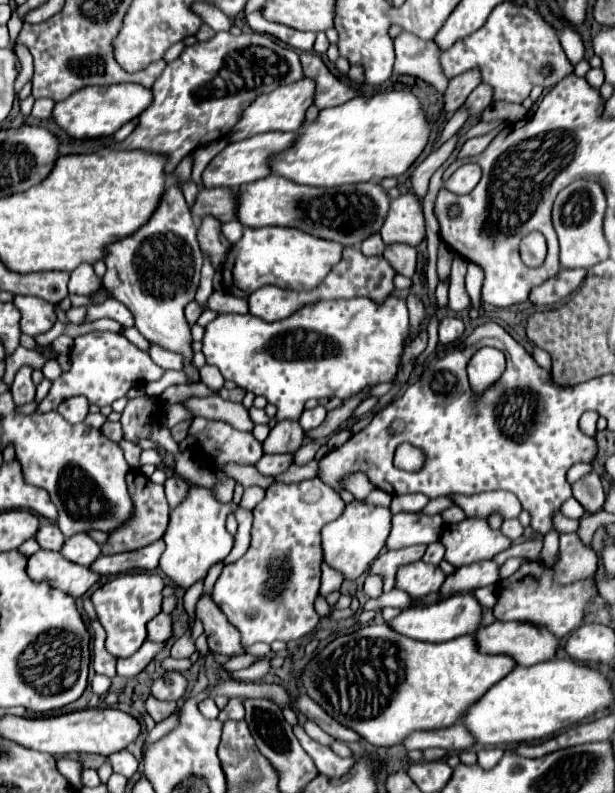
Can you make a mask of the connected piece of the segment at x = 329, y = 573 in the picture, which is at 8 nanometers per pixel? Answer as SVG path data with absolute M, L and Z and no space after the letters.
M322 562L322 586L320 586L320 596L326 598L330 592L340 590L342 586L342 574L338 570L332 570L330 566L324 566Z

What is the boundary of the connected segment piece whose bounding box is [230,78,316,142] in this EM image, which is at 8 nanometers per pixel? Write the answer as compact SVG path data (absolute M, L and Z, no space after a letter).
M302 78L298 82L292 82L288 86L280 86L276 88L272 94L264 94L260 98L256 98L256 102L252 102L240 122L236 124L236 128L230 134L230 142L234 140L244 140L250 138L254 134L262 134L262 132L272 132L272 130L280 130L280 132L296 132L306 116L306 110L312 106L316 96L316 82L312 78Z

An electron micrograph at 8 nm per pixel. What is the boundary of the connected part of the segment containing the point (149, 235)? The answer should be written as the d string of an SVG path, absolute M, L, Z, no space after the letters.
M168 186L164 202L160 202L160 210L156 210L152 222L148 222L148 226L142 226L142 230L132 234L132 238L114 242L104 262L108 268L104 286L108 288L112 298L128 306L128 310L134 314L140 334L150 344L160 344L172 352L184 354L184 372L192 378L198 378L198 372L190 366L192 336L190 326L184 320L184 308L196 296L204 254L200 250L192 212L184 200L182 190L178 186Z

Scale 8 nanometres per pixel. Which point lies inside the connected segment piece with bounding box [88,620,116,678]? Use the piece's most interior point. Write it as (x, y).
(103, 663)

